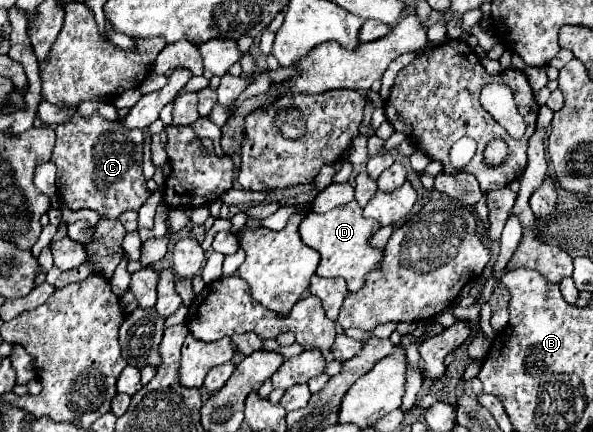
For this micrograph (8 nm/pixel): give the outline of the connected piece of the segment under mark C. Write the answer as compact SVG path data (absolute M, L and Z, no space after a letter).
M100 116L70 118L72 122L56 126L56 146L50 162L58 168L56 188L70 210L88 208L102 218L118 218L122 212L140 210L150 198L146 178L142 174L142 142L140 130L128 130L118 122L108 122Z

